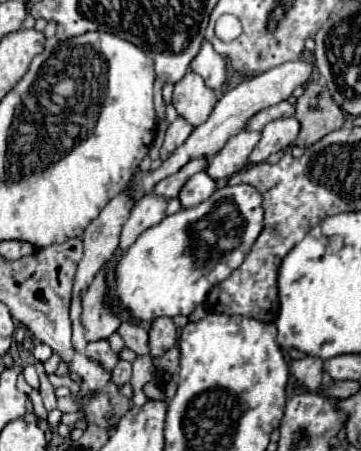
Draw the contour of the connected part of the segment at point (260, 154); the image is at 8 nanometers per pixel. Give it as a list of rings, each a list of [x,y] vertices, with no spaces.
[[[294,117],[270,121],[262,129],[262,139],[258,141],[254,151],[250,153],[250,163],[254,163],[254,165],[264,163],[268,159],[268,155],[294,145],[298,131],[300,131],[300,123]]]

